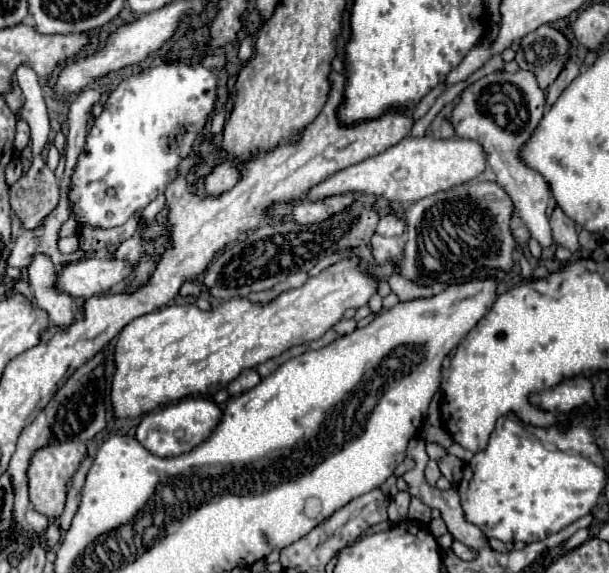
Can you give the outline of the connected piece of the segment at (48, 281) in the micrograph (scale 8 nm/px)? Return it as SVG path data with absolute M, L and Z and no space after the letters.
M35 255L29 263L29 285L33 289L37 305L49 313L51 325L69 327L75 323L77 313L73 309L73 299L57 289L57 271L49 255Z

